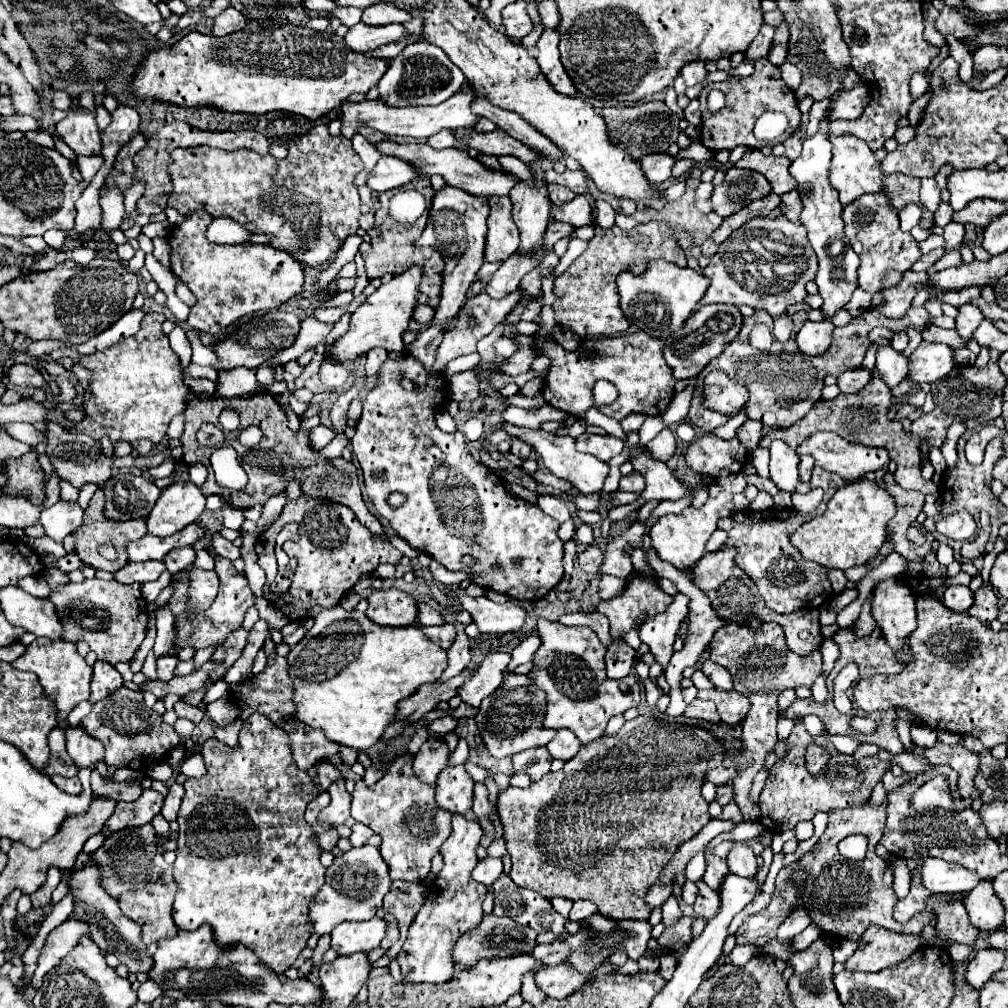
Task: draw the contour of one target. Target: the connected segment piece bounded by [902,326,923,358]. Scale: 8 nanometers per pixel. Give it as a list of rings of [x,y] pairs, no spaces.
[[[906,328],[906,334],[908,334],[909,342],[906,348],[906,352],[902,352],[902,354],[906,354],[906,357],[909,358],[913,351],[920,345],[923,341],[921,333],[916,330],[916,328]]]

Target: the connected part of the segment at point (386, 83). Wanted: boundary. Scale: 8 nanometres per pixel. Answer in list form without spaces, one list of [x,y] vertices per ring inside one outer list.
[[[430,42],[408,44],[390,64],[386,74],[378,82],[382,100],[390,106],[436,106],[442,100],[448,100],[452,94],[462,90],[464,74],[450,62],[450,58]]]

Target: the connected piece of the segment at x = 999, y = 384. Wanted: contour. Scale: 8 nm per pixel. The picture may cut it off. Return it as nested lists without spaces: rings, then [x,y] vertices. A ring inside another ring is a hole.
[[[990,362],[984,370],[978,370],[974,366],[956,368],[950,376],[934,382],[930,386],[934,410],[930,414],[924,414],[918,420],[914,420],[910,434],[928,436],[928,442],[922,446],[922,450],[928,452],[928,448],[940,448],[944,444],[946,432],[948,432],[950,424],[954,424],[954,422],[962,422],[966,426],[966,430],[976,430],[976,428],[984,426],[986,422],[1000,416],[1004,384],[1006,384],[1006,378],[1002,376],[1000,368],[994,362]],[[960,390],[964,390],[964,392],[960,392]]]

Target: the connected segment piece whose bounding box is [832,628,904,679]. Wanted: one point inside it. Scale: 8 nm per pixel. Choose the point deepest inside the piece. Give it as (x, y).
(871, 655)

